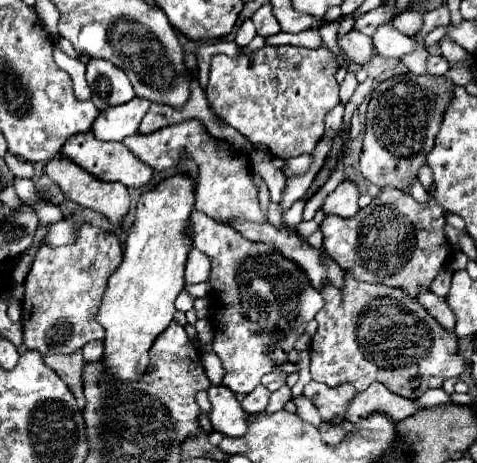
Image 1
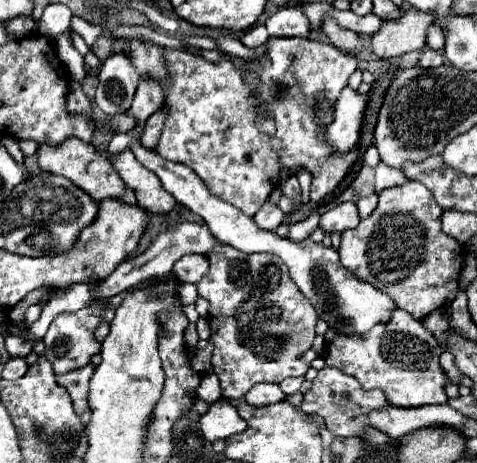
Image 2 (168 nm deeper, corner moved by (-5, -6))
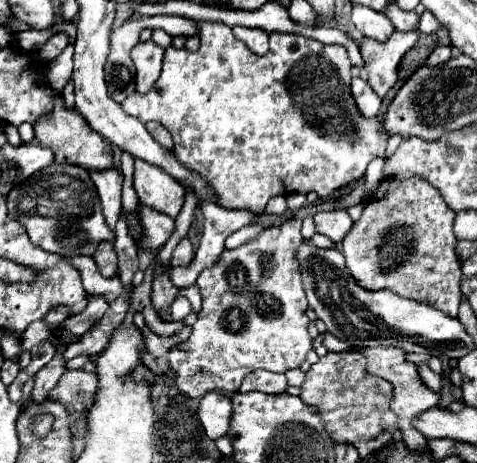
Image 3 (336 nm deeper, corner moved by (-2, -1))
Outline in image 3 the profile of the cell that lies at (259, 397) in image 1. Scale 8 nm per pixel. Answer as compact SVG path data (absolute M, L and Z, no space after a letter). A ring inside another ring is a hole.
M252 371L248 377L244 377L240 391L262 391L262 393L284 393L286 391L286 377L284 373L272 373L272 371Z

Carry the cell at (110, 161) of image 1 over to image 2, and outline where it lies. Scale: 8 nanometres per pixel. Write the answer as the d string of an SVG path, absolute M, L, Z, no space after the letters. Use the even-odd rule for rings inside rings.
M125 150L117 158L111 158L107 152L101 152L101 154L111 160L111 164L115 166L117 174L123 178L127 188L135 192L137 204L143 210L149 210L153 214L169 214L175 208L177 204L175 198L163 190L161 182L157 180L155 174L151 174L151 170L147 170L137 162L131 150Z

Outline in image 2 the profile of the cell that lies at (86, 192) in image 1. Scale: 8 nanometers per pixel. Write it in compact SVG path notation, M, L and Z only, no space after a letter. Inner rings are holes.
M67 138L59 146L47 146L47 144L39 146L37 158L39 158L39 166L43 170L69 178L75 186L87 190L87 194L91 194L91 198L95 198L97 202L101 202L105 198L123 198L123 192L125 192L123 180L119 178L119 174L111 166L111 162L95 150L97 148L91 142L83 142L79 138Z

